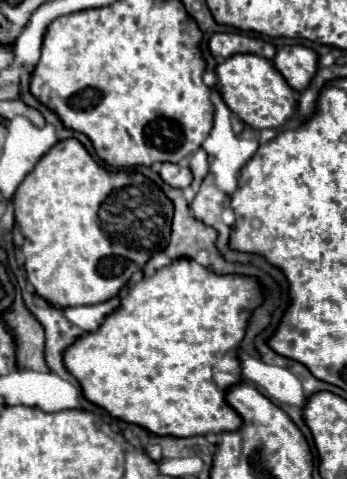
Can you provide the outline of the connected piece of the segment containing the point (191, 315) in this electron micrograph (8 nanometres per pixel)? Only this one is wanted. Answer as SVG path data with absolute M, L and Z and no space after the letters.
M178 258L174 260L170 266L160 268L156 274L142 278L138 284L134 284L128 292L128 296L124 296L120 300L120 308L110 314L102 326L96 332L88 332L84 336L80 336L66 352L64 352L64 364L66 368L72 372L72 376L80 382L84 396L102 406L104 410L108 410L114 418L120 418L124 422L132 422L132 424L140 424L144 428L148 428L154 434L160 436L178 436L178 438L186 438L186 436L196 436L196 434L212 434L212 432L234 432L242 426L242 418L240 414L236 414L236 410L232 410L232 406L228 406L226 402L226 394L232 386L240 384L242 378L242 366L238 360L238 350L242 344L242 338L246 334L248 322L254 314L254 310L264 302L264 294L260 288L260 282L252 276L242 276L242 274L214 274L210 268L200 266L198 262L190 260L190 258Z

